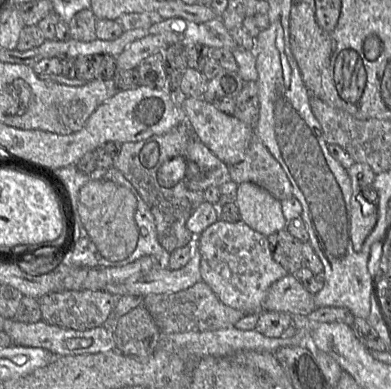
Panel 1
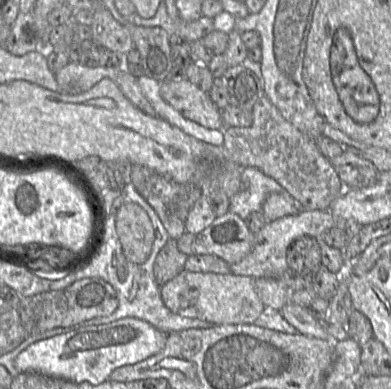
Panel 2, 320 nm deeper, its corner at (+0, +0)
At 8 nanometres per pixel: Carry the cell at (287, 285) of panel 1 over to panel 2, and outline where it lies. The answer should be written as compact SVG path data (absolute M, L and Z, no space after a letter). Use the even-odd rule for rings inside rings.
M183 270L161 287L161 298L174 314L210 322L214 325L254 324L265 306L249 276L234 274L199 273Z

